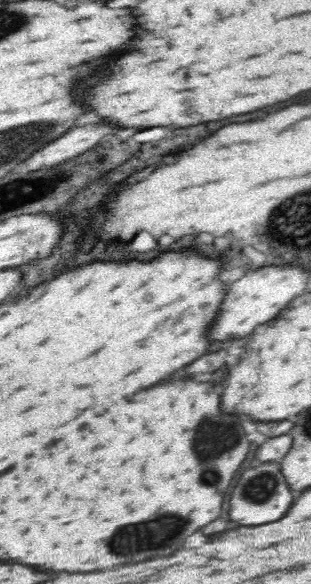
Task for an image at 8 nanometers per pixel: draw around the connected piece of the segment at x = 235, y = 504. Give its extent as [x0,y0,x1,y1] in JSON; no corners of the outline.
[229,461,295,525]

